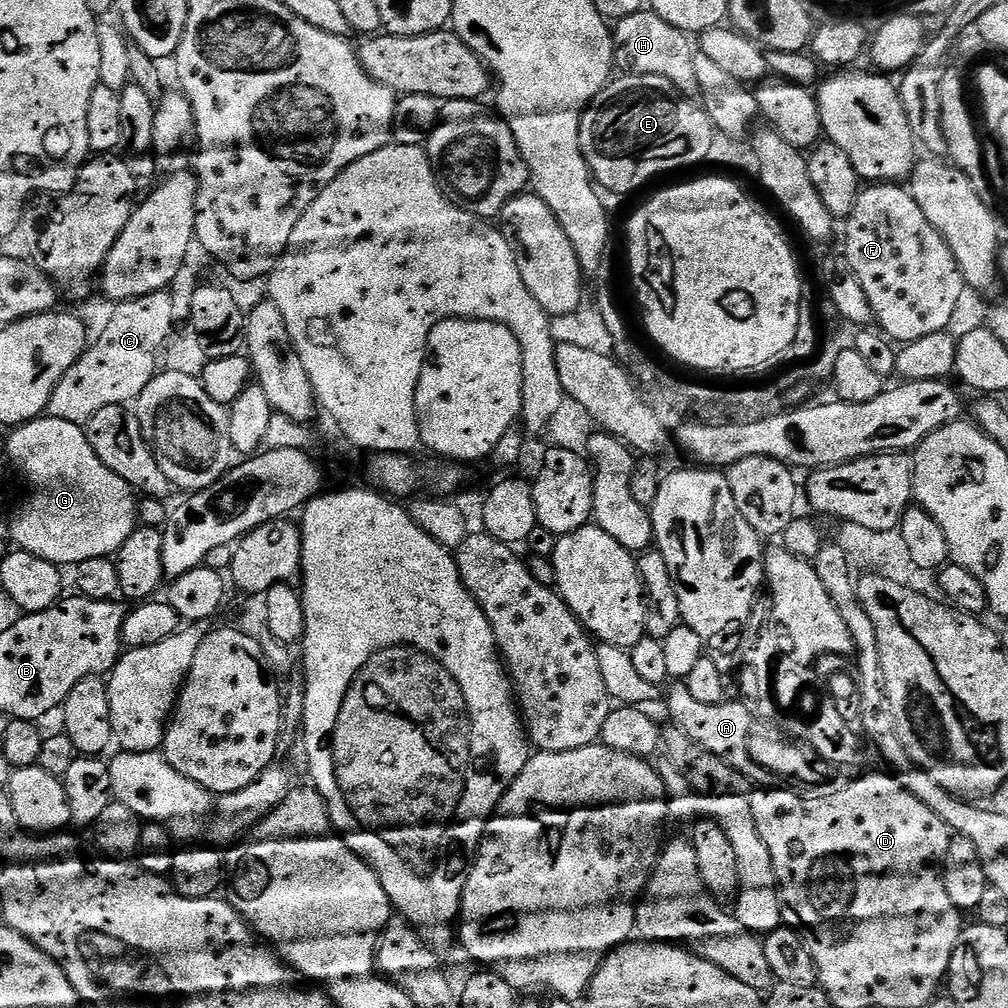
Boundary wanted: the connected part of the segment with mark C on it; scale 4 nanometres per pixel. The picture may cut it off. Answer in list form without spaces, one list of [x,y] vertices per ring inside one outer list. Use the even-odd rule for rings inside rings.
[[[165,290],[119,301],[109,314],[108,325],[101,330],[100,337],[89,343],[88,349],[56,387],[47,415],[62,418],[62,422],[87,426],[98,410],[119,404],[128,406],[139,400],[142,390],[156,377],[162,353],[176,328],[176,304],[172,294]]]

